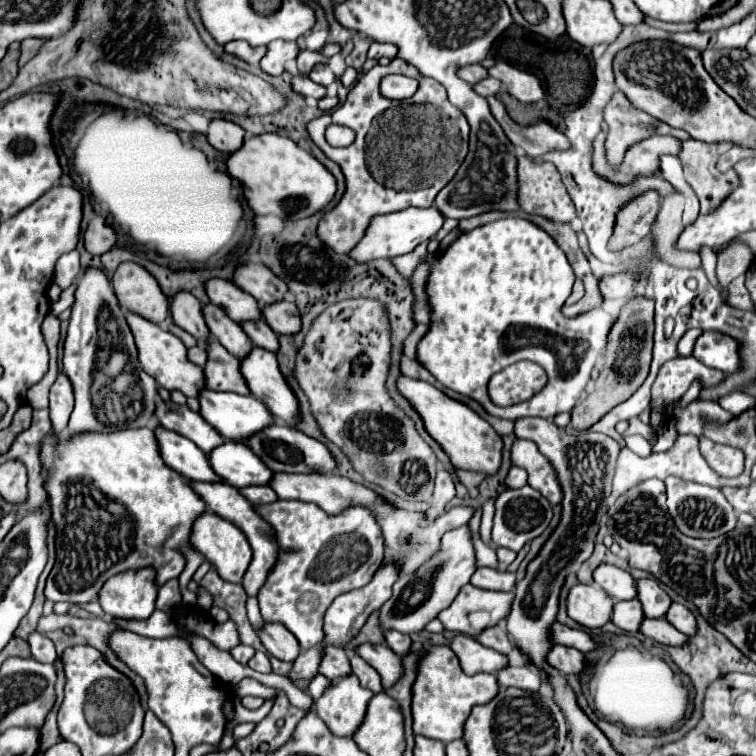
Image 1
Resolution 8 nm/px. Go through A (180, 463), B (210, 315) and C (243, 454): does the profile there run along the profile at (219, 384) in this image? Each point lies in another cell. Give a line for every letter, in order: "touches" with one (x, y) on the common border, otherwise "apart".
A: apart
B: touches (224, 347)
C: apart

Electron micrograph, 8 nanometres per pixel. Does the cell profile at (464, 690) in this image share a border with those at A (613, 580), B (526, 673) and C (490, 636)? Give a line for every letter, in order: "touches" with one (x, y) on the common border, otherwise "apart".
A: apart
B: touches (497, 680)
C: apart

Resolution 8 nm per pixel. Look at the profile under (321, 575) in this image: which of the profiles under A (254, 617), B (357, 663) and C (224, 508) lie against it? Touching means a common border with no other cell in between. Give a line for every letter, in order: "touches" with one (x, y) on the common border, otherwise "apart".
A: touches (260, 609)
B: apart
C: touches (275, 543)

